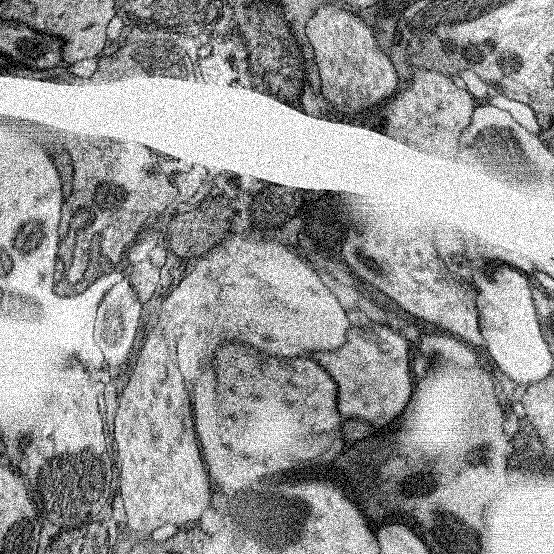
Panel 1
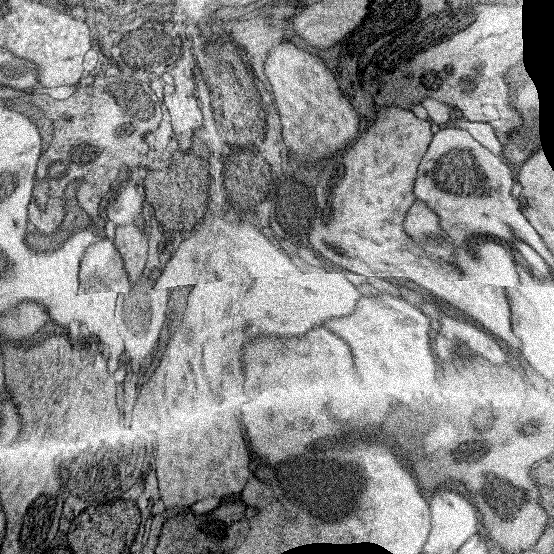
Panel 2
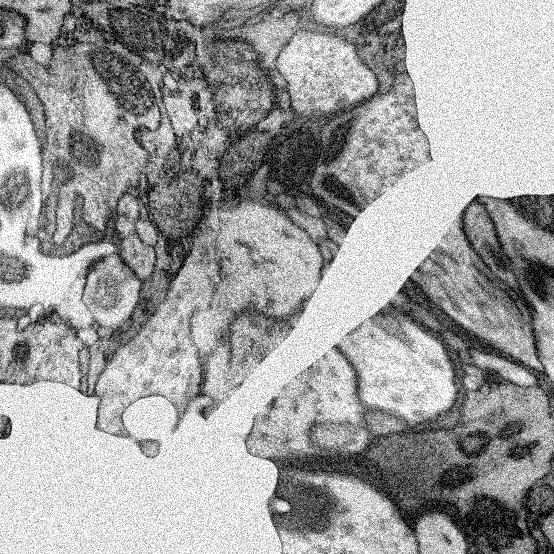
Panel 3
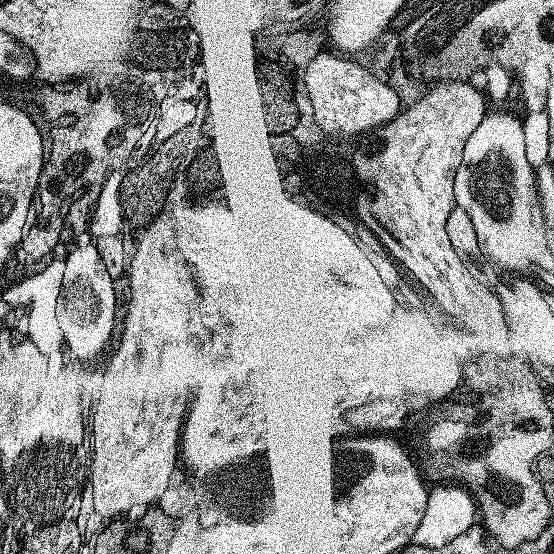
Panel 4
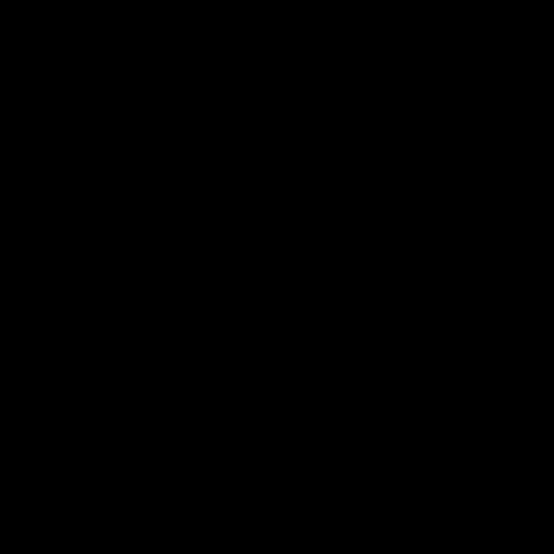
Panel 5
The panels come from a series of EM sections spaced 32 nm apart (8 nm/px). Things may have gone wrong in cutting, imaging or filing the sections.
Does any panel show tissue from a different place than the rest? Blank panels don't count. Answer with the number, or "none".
none

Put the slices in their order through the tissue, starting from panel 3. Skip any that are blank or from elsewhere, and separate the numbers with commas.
3, 1, 2, 4

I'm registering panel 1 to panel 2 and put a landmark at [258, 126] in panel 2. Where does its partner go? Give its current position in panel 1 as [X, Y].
[296, 82]

